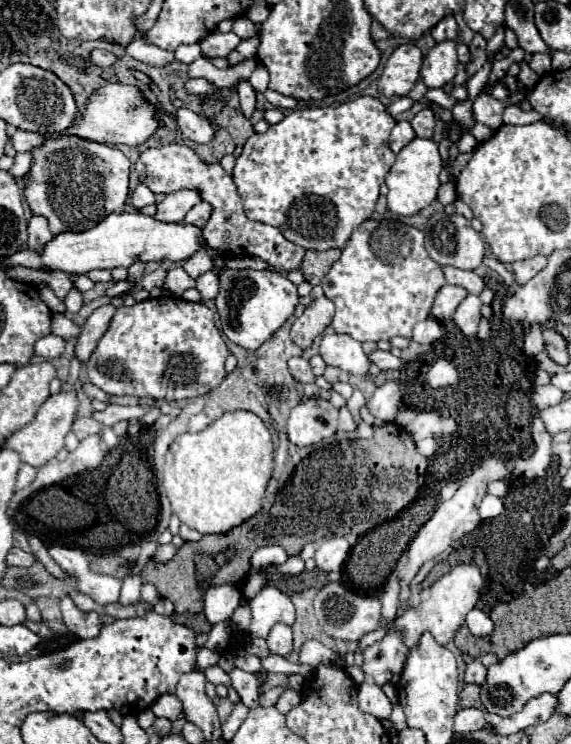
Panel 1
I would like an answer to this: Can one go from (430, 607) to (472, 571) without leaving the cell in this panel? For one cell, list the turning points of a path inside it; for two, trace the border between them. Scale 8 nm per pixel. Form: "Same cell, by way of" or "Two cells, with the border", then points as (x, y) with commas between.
Same cell, by way of (454, 596)

